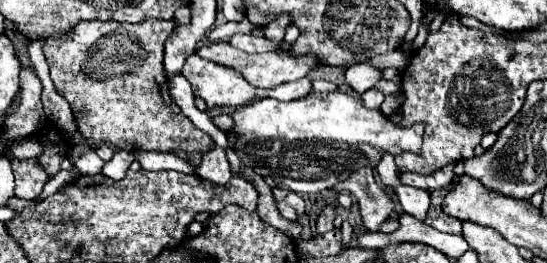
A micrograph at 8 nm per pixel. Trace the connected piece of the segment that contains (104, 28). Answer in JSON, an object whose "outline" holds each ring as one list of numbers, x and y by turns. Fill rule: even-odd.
{"outline":[[83,20,69,32,69,36,55,36,47,38,43,52,47,64,51,68,51,80,61,96,67,98,71,110,77,114,77,126,83,134,85,142,71,142,69,160,75,162,81,152,91,148,91,142,105,140,115,144,127,152,139,150,153,150,153,152,171,152,171,150,185,150,185,152,209,152,213,150,215,142,193,122,181,114,181,108,169,96,169,82,163,68,163,54,165,54,165,40,171,36,175,28,173,20,145,20,139,24,127,22,101,22,101,20]]}

